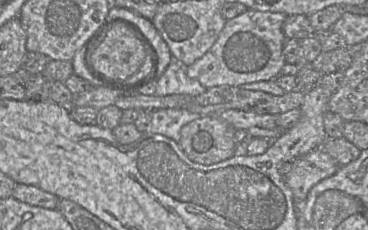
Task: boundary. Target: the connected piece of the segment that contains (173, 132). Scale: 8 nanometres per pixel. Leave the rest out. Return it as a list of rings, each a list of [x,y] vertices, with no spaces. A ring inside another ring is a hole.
[[[160,109],[150,113],[150,124],[146,133],[160,134],[179,144],[181,128],[201,115],[184,109]]]

